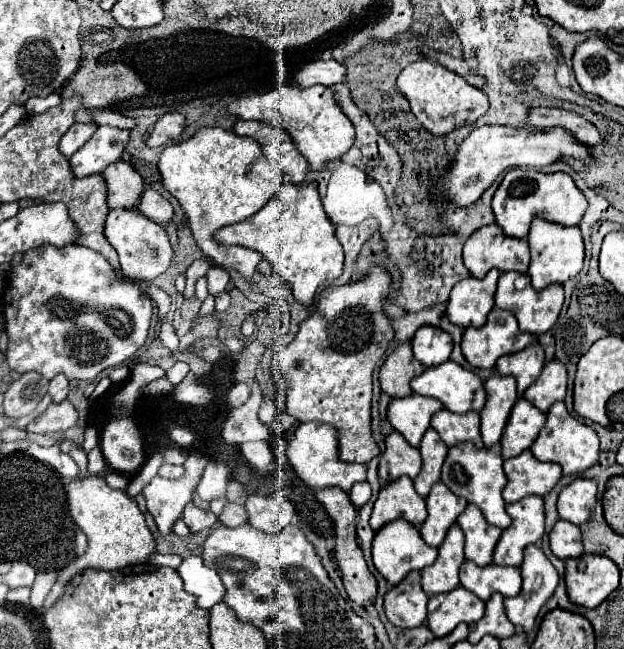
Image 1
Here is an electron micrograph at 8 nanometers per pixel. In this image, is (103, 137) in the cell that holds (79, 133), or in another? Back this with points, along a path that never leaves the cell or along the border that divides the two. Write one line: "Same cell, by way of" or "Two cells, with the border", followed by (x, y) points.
Two cells, with the border (69, 159), (84, 144), (86, 144), (88, 140), (90, 140), (90, 138), (94, 135), (94, 132), (96, 132), (96, 130), (98, 129), (98, 126)

